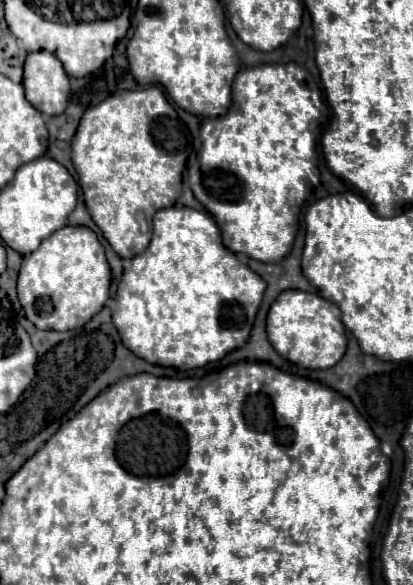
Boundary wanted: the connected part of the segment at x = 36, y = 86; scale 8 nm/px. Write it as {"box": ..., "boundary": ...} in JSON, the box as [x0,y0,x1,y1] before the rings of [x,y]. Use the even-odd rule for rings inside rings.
{"box":[24,50,70,116],"boundary":[[[46,50],[32,52],[24,64],[26,100],[46,116],[58,116],[66,110],[70,80],[62,62]]]}

